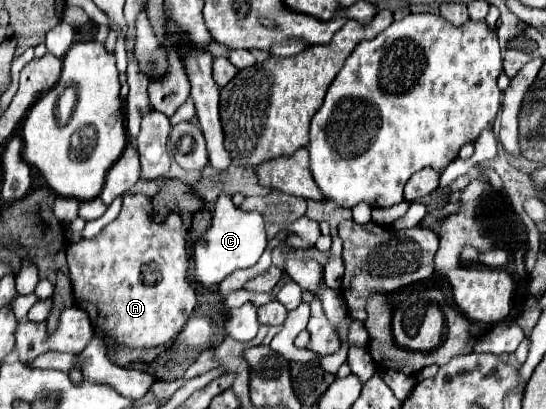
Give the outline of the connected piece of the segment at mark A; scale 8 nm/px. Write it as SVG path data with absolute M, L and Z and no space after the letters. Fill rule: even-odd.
M127 193L123 197L123 207L119 217L103 227L93 239L81 239L71 243L67 249L69 275L73 285L73 297L81 309L91 317L95 329L103 329L123 347L157 347L173 341L185 327L193 307L195 307L195 287L189 279L189 255L187 255L187 229L177 213L171 213L163 225L153 219L151 197L141 193ZM155 263L159 271L159 281L153 285L143 283L141 267Z

